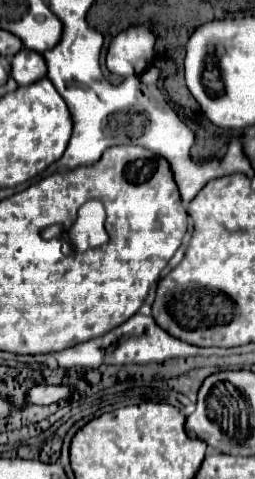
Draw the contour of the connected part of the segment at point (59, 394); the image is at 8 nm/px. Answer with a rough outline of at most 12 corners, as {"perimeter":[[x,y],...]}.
{"perimeter":[[31,387],[25,395],[31,405],[51,405],[69,395],[69,387]]}

